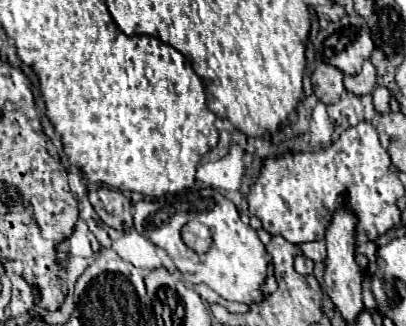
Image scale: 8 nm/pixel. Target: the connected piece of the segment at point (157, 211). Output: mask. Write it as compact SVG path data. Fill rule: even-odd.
M186 190L176 196L140 200L134 204L134 226L142 236L146 236L156 246L168 252L186 284L194 286L204 282L222 298L244 304L252 304L262 298L260 284L266 278L266 268L272 262L272 256L268 254L266 246L258 240L256 230L252 230L240 220L236 206L218 190ZM190 220L202 222L212 232L212 248L204 254L190 250L182 240L180 230Z

